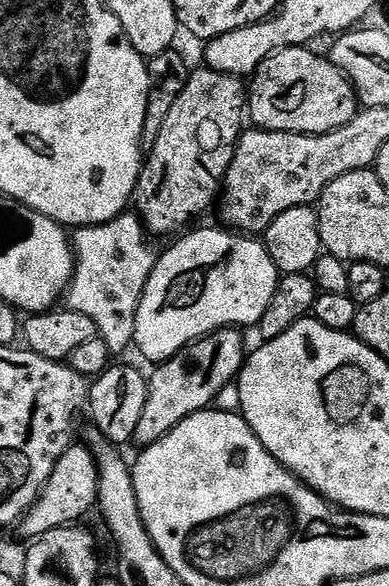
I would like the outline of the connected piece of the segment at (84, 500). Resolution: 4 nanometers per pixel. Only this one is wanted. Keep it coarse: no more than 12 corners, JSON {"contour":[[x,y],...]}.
{"contour":[[67,448],[18,532],[35,538],[97,507],[97,469]]}

